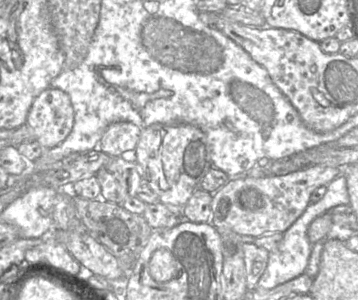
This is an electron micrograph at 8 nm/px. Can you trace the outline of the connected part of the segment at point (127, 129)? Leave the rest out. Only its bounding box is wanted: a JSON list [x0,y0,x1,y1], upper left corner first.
[97,122,141,157]

